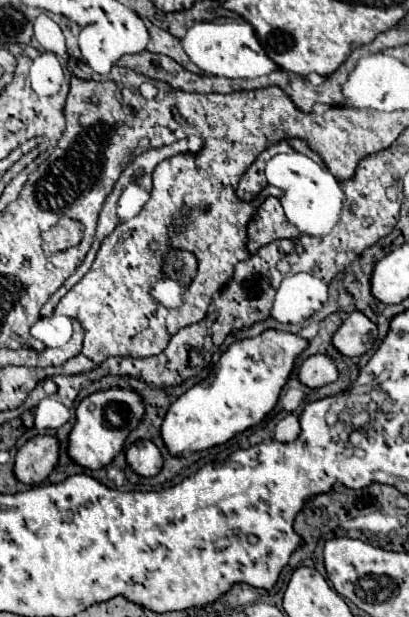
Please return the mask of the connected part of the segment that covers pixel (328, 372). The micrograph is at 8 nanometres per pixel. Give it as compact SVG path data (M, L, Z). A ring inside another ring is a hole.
M325 354L309 356L299 370L299 380L309 388L321 388L321 386L337 380L337 376L339 376L339 372L337 372L335 360Z

